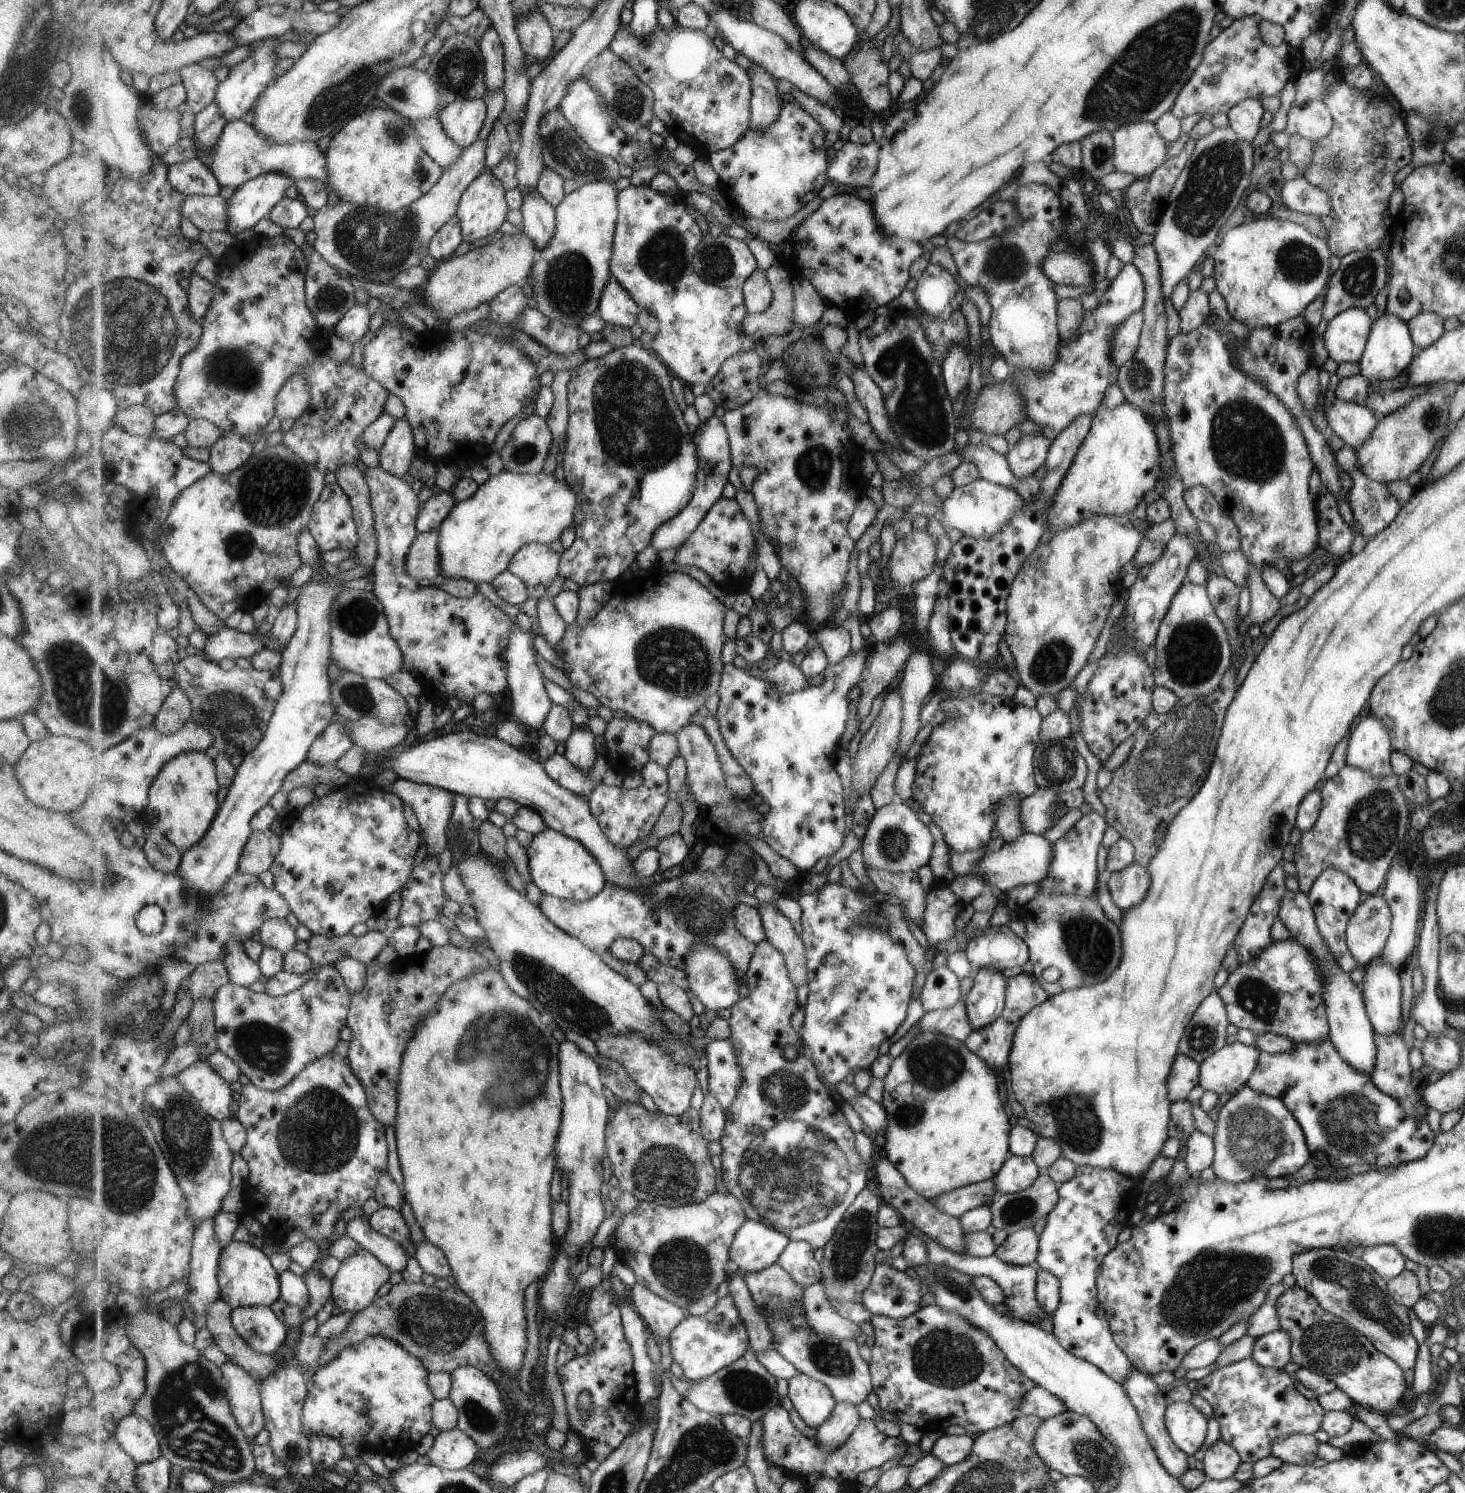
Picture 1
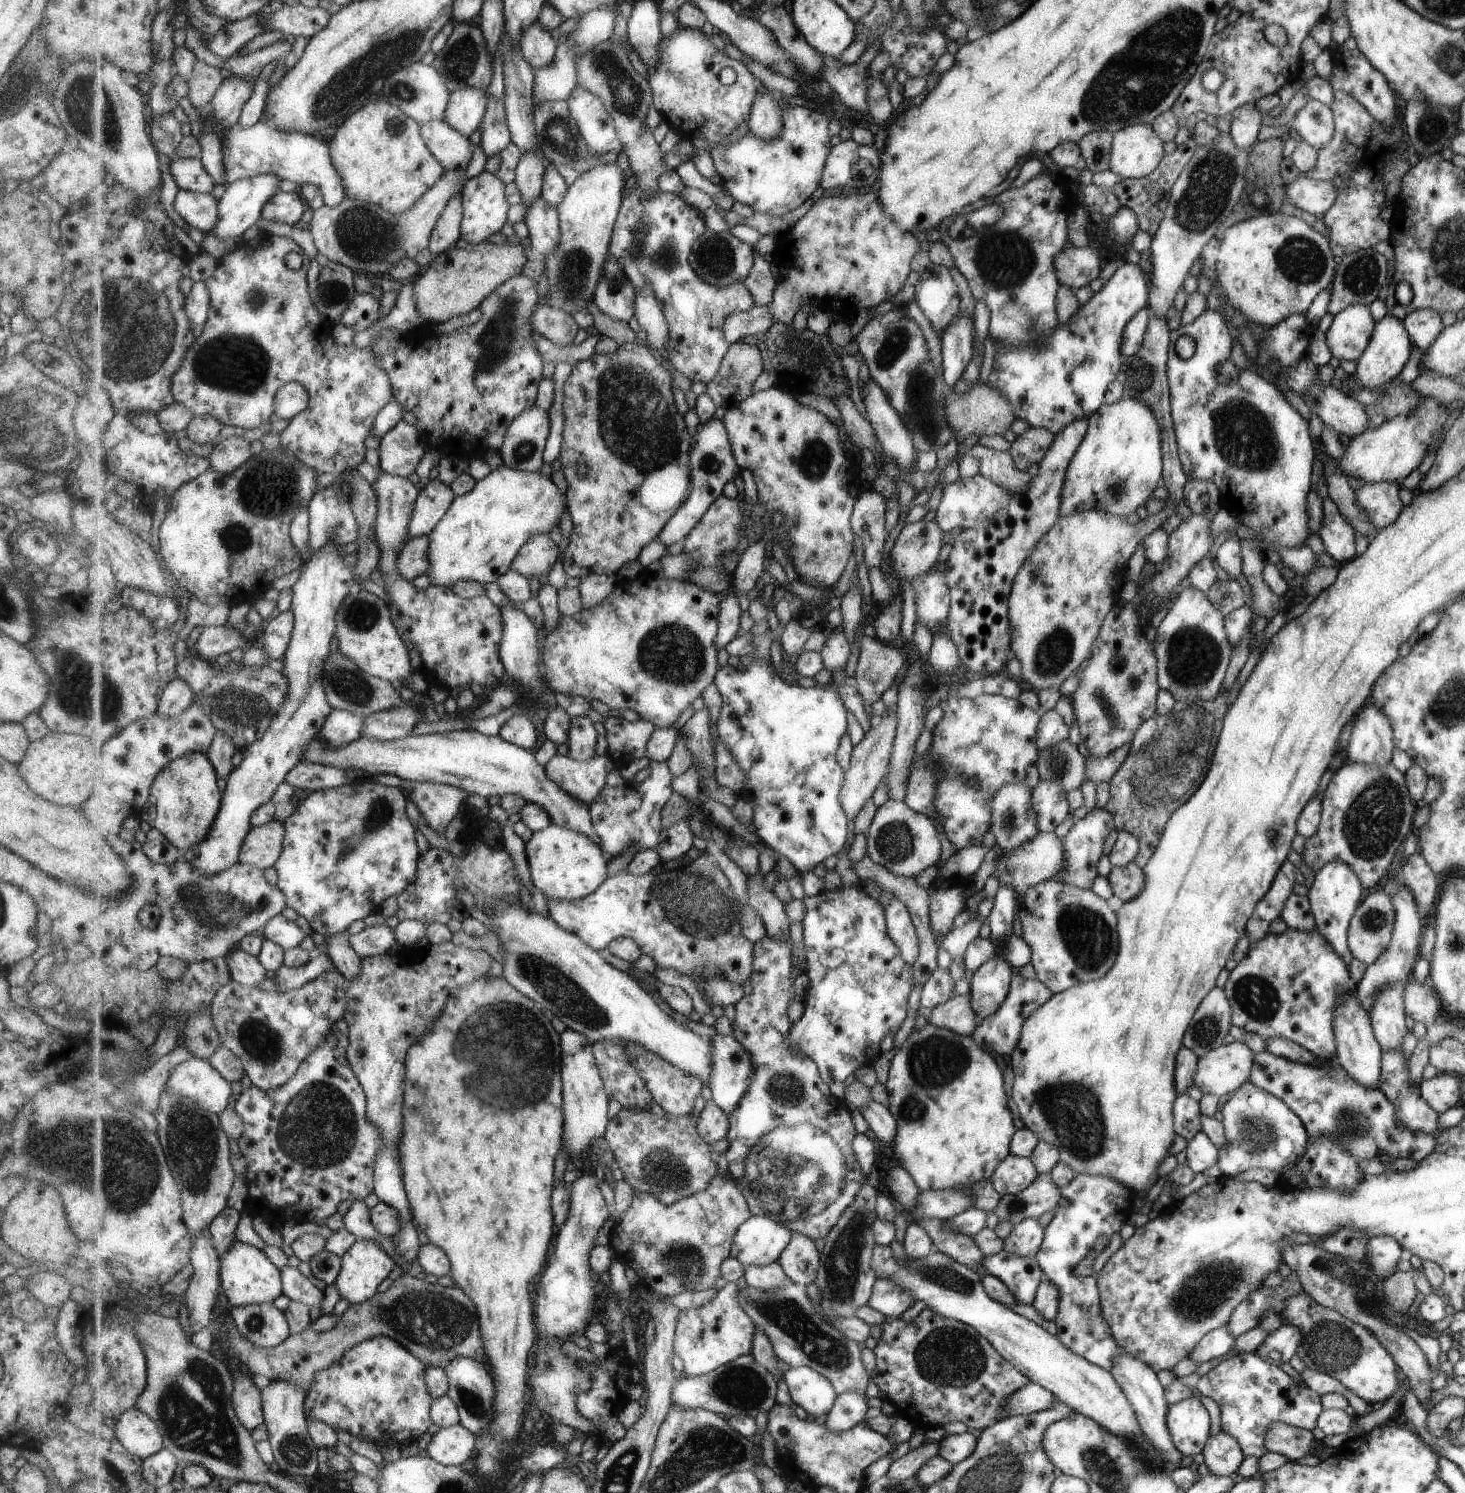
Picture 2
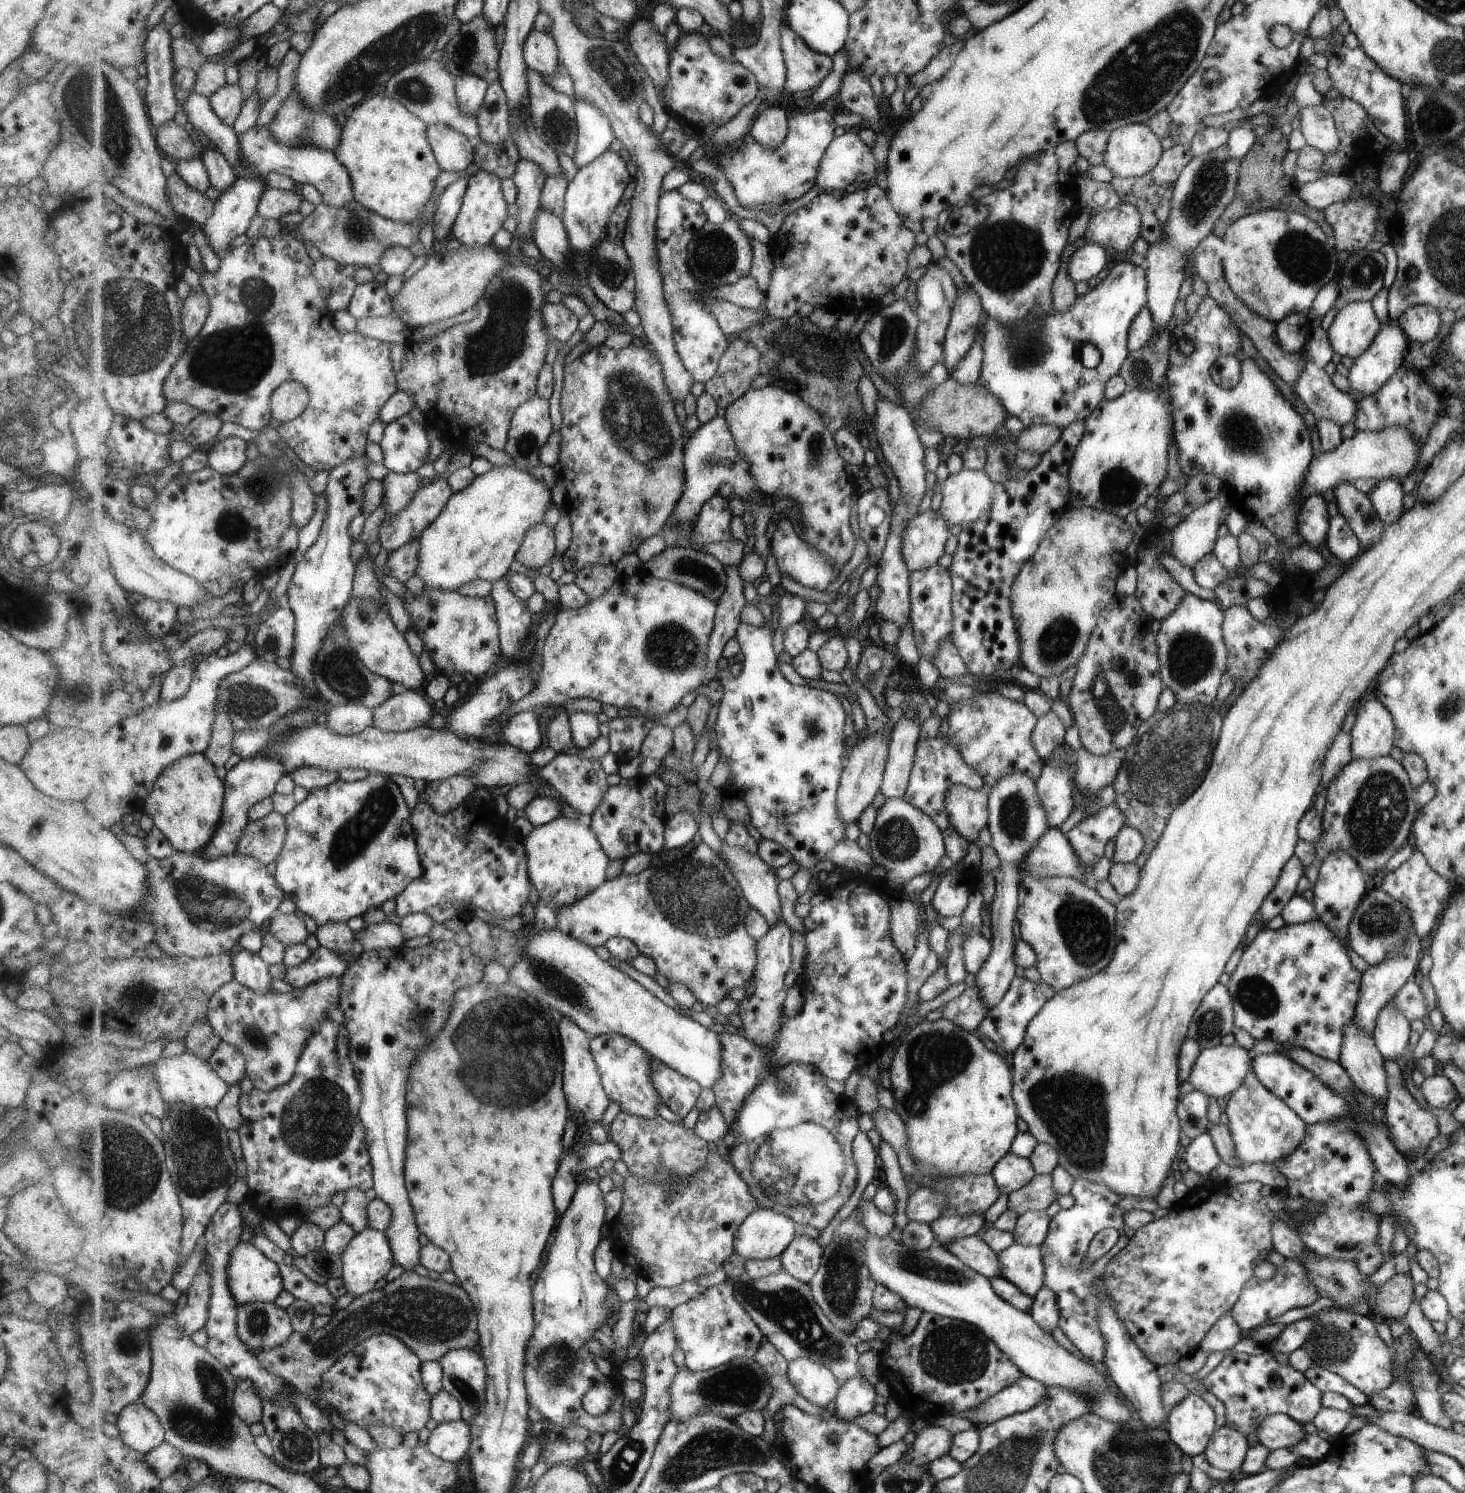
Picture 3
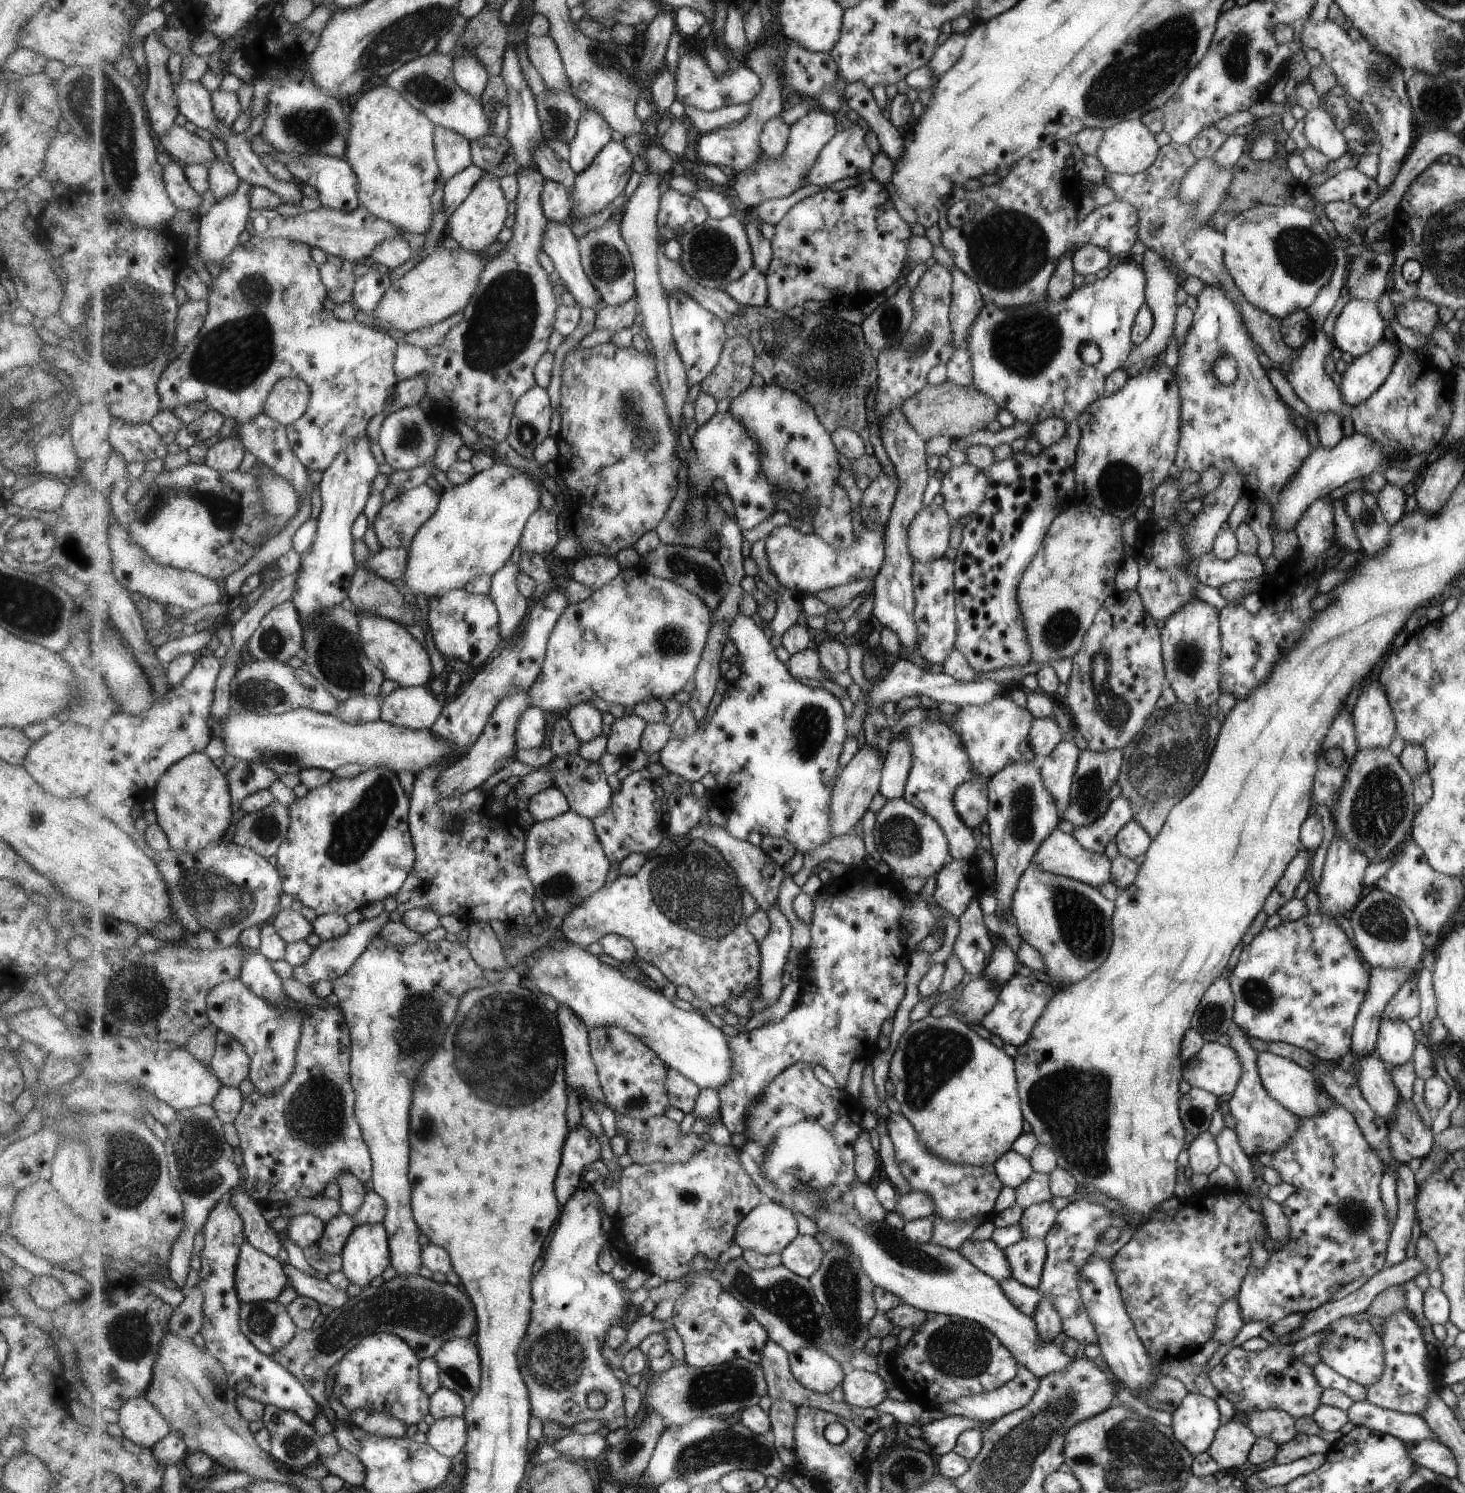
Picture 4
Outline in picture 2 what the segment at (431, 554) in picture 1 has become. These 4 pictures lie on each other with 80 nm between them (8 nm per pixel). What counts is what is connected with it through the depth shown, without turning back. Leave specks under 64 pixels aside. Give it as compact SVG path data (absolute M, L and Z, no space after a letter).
M429 535L410 538L408 544L399 552L397 570L405 580L415 580L427 575L429 570Z

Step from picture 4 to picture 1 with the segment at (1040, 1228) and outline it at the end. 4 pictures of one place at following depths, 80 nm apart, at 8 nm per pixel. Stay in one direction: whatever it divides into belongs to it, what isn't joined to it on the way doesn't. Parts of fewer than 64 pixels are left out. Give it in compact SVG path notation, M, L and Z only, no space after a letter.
M1019 1228L1009 1232L993 1254L1005 1264L1032 1265L1038 1248L1038 1238L1033 1228Z

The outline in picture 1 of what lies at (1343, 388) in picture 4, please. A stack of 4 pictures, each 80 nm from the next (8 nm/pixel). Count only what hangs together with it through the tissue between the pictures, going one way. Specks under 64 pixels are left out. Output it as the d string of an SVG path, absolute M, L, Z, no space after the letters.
M1384 313L1374 320L1372 330L1369 330L1369 337L1365 342L1365 351L1361 356L1359 375L1365 378L1367 384L1375 380L1390 380L1404 372L1412 363L1417 349L1412 342L1411 332L1407 324L1397 318L1396 315Z

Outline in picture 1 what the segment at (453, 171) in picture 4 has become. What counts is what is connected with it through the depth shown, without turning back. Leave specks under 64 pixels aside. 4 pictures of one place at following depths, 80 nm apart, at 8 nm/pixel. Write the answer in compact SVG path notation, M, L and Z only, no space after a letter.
M437 115L415 121L414 124L417 134L420 135L421 144L429 152L429 156L443 169L451 166L453 162L457 162L463 156L463 152L465 152L463 144L459 146L451 138Z

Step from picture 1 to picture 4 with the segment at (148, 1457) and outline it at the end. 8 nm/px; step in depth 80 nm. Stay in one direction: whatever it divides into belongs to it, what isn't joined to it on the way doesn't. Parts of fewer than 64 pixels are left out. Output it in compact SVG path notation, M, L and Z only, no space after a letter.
M136 1397L114 1415L113 1428L128 1441L153 1449L170 1433L164 1415L146 1397Z

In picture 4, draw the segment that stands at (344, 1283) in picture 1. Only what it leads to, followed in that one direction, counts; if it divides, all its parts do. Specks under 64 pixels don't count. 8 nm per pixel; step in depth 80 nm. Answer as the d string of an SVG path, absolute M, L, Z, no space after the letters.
M383 1222L356 1226L342 1253L344 1274L363 1290L391 1267L388 1231Z

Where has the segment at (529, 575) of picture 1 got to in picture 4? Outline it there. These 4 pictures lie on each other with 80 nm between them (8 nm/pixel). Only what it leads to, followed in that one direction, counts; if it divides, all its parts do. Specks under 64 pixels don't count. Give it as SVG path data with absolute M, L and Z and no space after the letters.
M540 507L529 518L525 526L522 540L520 541L521 550L527 552L537 552L537 554L547 555L555 550L555 546L561 540L561 528L559 528L559 514L547 512Z

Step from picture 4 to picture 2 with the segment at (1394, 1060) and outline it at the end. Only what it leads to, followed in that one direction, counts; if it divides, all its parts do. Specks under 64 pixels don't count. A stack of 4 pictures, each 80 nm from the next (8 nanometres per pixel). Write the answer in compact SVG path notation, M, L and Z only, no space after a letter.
M1393 982L1385 986L1381 994L1375 996L1375 1004L1369 1010L1369 1020L1376 1042L1381 1050L1395 1050L1403 1041L1407 1033L1405 1026L1403 986L1405 982Z

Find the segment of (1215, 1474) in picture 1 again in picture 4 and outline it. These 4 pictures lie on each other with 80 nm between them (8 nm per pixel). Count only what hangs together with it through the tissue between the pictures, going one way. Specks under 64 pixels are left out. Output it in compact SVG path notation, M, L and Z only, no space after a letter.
M1232 1418L1230 1422L1220 1424L1206 1452L1220 1471L1228 1472L1247 1461L1256 1438L1245 1424L1237 1423L1236 1418Z

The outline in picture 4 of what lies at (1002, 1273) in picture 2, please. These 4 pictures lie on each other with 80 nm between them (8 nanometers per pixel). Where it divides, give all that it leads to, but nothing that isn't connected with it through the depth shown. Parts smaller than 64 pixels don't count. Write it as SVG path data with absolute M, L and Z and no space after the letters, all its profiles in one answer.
M1021 1238L1004 1249L1009 1262L1010 1278L1019 1285L1038 1289L1042 1267L1047 1257L1047 1247L1043 1239Z

